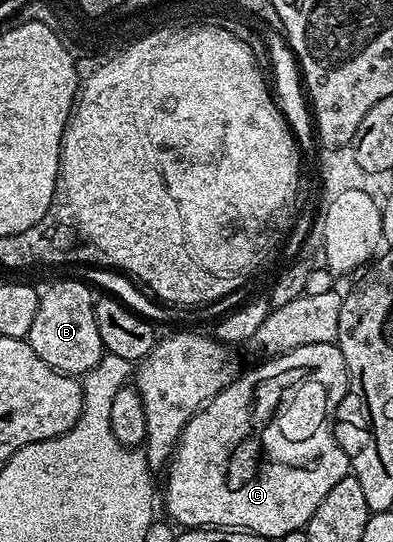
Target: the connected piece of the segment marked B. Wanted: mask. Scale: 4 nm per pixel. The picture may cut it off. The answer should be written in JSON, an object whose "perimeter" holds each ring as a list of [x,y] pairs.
{"perimeter":[[[56,281],[40,293],[38,311],[34,311],[34,323],[30,323],[26,338],[38,359],[59,373],[69,375],[89,373],[105,354],[102,335],[98,335],[98,323],[94,323],[96,297],[93,290],[80,281]]]}

